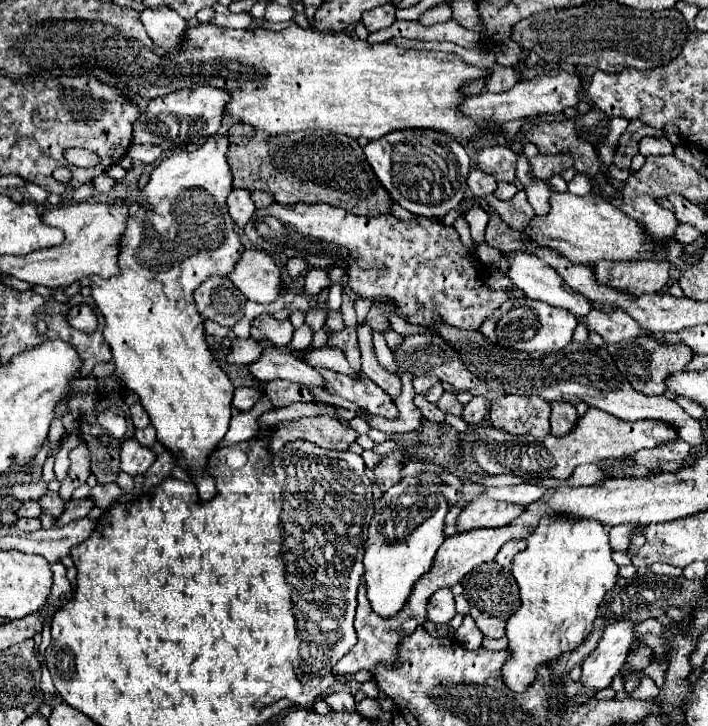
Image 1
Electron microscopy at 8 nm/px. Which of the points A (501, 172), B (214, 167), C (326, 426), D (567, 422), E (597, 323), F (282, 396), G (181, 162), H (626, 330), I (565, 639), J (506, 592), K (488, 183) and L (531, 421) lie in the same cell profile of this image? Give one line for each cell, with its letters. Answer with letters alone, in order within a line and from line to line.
A
B G
C
D
E H
F
I
J
K
L

